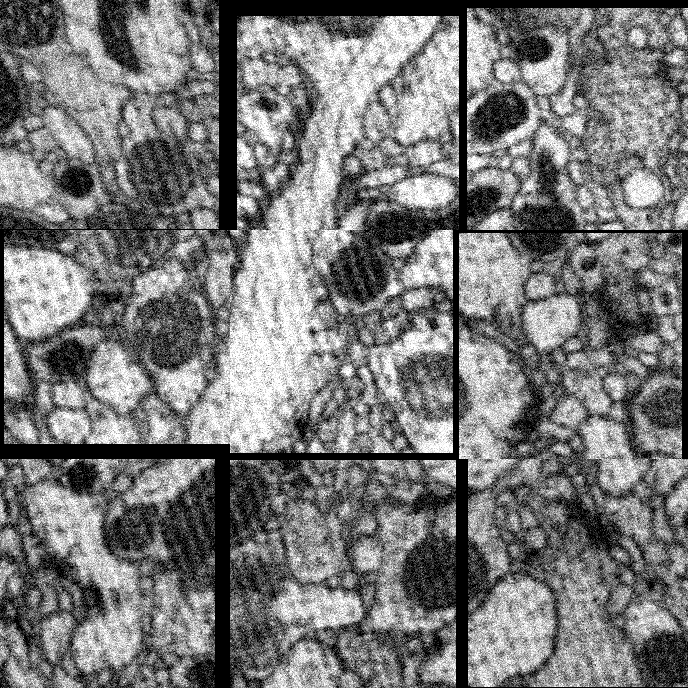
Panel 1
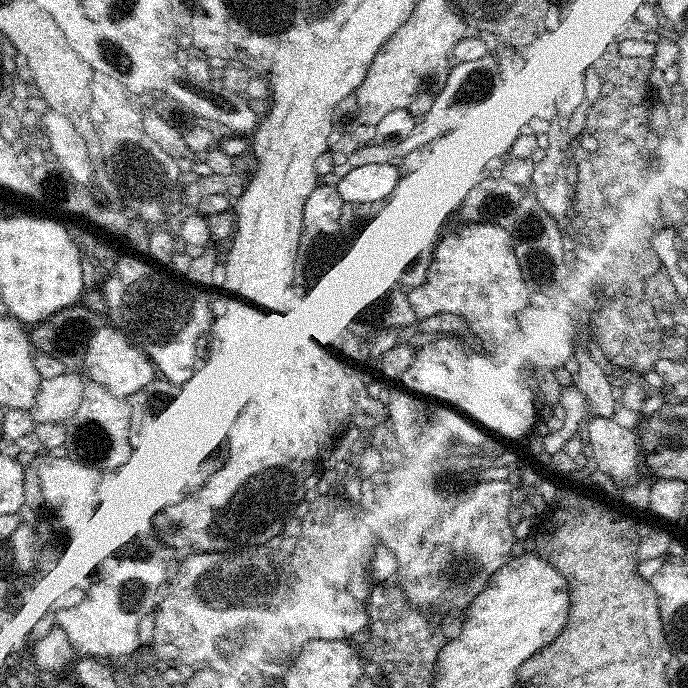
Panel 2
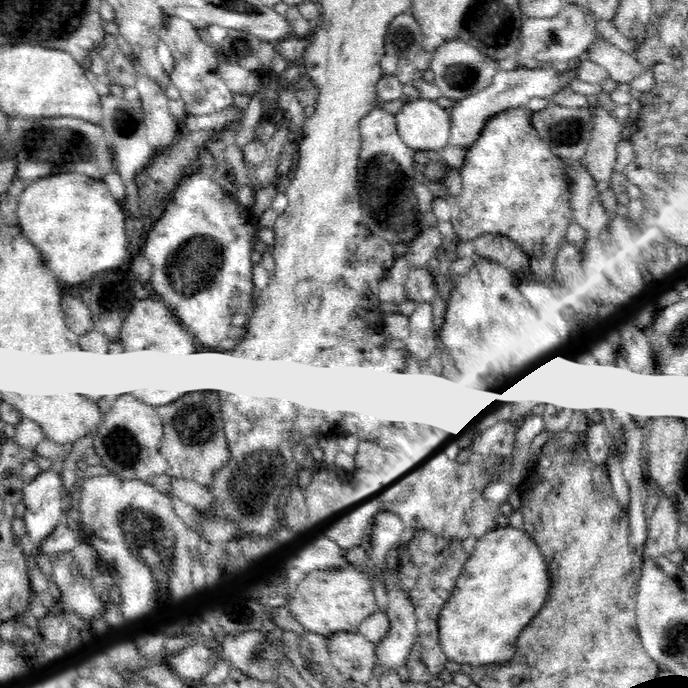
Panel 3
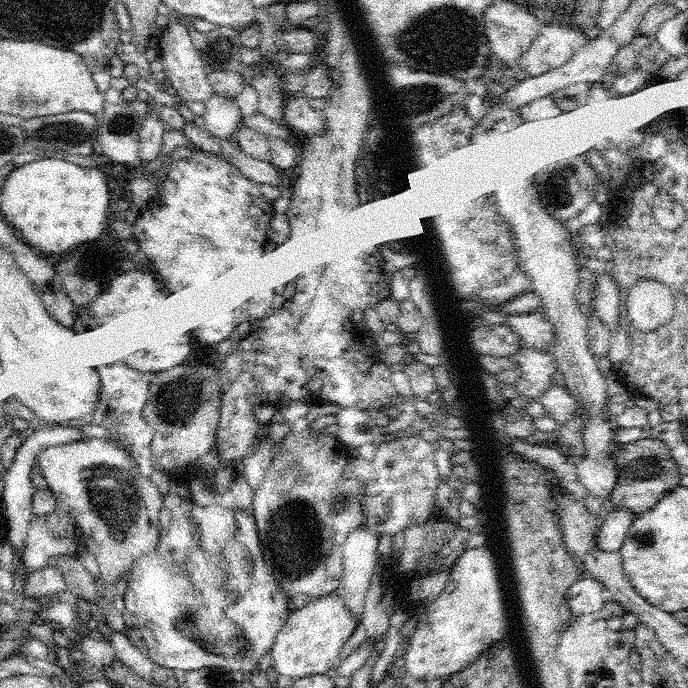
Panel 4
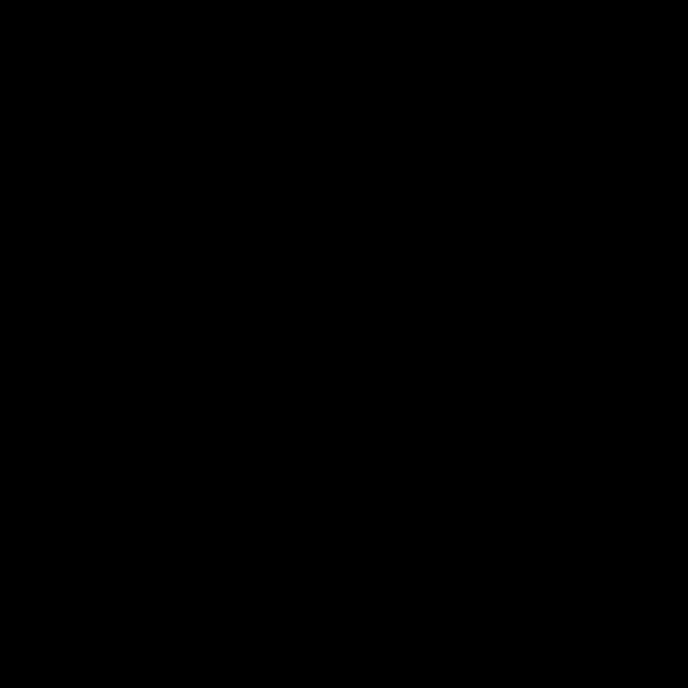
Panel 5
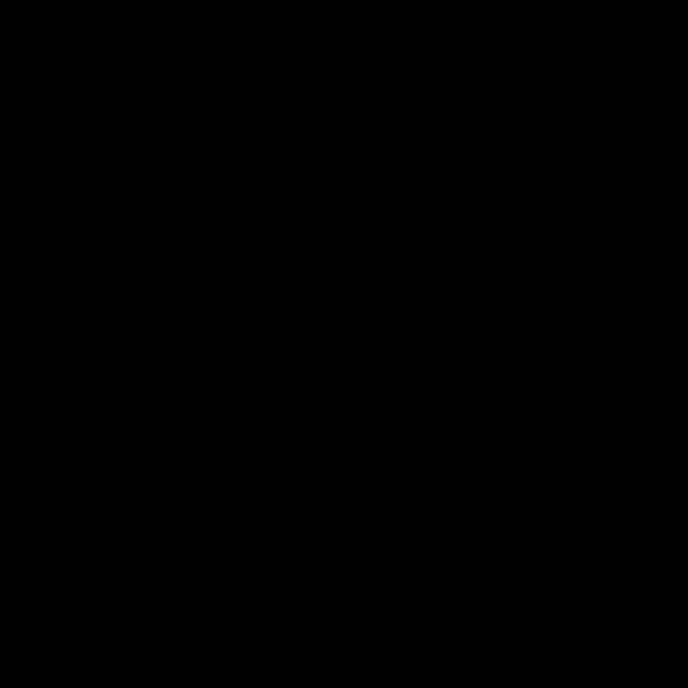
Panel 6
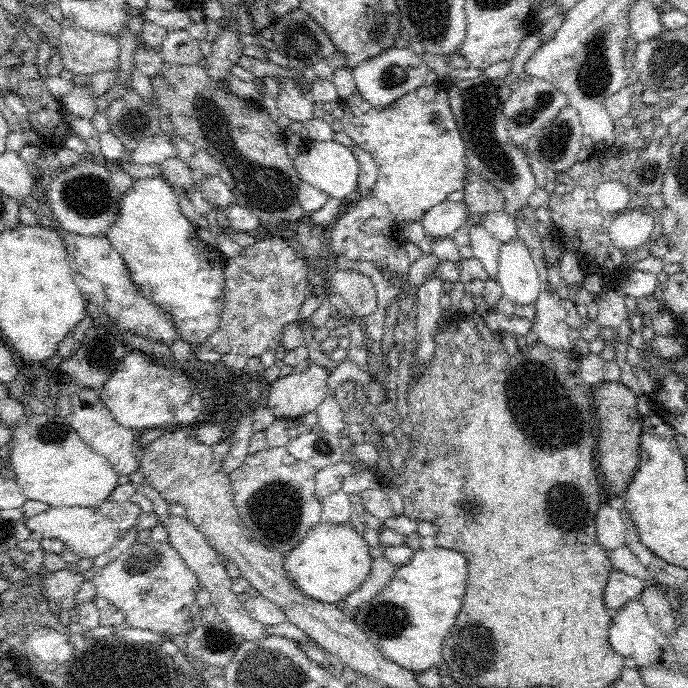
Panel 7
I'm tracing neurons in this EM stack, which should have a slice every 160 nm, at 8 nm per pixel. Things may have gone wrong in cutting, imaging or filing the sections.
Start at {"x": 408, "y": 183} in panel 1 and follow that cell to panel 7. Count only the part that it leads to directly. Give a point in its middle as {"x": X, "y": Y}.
{"x": 334, "y": 168}

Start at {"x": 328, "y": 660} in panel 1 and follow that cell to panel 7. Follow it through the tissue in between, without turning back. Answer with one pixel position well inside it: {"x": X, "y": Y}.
{"x": 335, "y": 558}

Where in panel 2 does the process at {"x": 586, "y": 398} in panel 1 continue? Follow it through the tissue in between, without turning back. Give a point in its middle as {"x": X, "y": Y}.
{"x": 593, "y": 383}

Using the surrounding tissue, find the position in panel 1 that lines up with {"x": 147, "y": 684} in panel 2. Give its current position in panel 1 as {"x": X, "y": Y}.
{"x": 134, "y": 682}

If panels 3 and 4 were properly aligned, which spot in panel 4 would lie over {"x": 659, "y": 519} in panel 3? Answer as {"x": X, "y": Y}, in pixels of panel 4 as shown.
{"x": 601, "y": 575}

